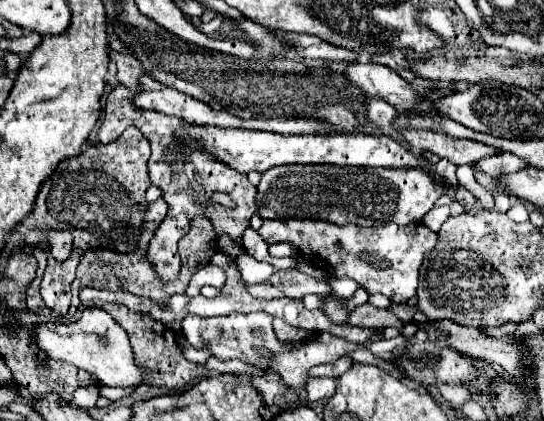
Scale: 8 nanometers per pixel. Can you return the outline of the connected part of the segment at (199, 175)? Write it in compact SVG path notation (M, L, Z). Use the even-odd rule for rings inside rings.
M117 85L109 97L105 99L105 117L99 126L98 140L101 144L108 144L115 141L127 127L137 127L143 137L151 143L151 159L149 159L149 179L155 187L159 187L163 191L163 199L169 205L167 217L161 221L161 225L157 227L153 239L149 241L149 249L147 249L147 261L153 265L157 277L165 283L177 279L177 273L180 271L181 259L178 253L178 243L181 237L187 235L191 219L195 215L205 215L211 219L215 231L221 235L223 231L229 233L235 241L241 243L241 235L243 231L249 227L249 219L253 217L253 213L257 211L255 205L255 187L247 181L247 175L237 173L235 169L229 169L227 165L223 165L221 161L215 161L213 157L207 157L207 153L201 153L195 143L191 141L191 147L177 141L173 137L173 131L185 123L177 117L169 117L165 113L157 113L157 111L145 111L145 109L133 109L131 97L133 97L133 89L127 89L123 85ZM213 191L223 191L227 193L237 207L235 209L225 209L219 203L213 201L211 207L201 209L199 205L195 205L195 199L199 197L207 197L211 199Z

